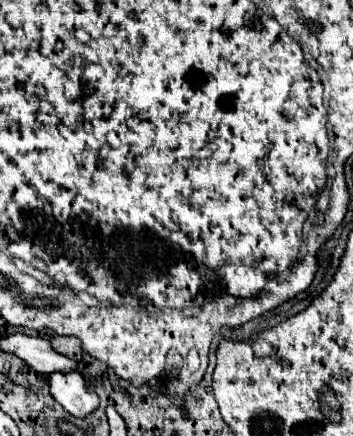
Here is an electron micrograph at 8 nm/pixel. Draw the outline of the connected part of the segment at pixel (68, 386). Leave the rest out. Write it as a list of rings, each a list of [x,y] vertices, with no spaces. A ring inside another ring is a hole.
[[[78,370],[52,372],[46,376],[46,380],[52,398],[72,416],[84,418],[94,410],[94,406],[98,406],[96,392],[84,382],[84,376]]]

